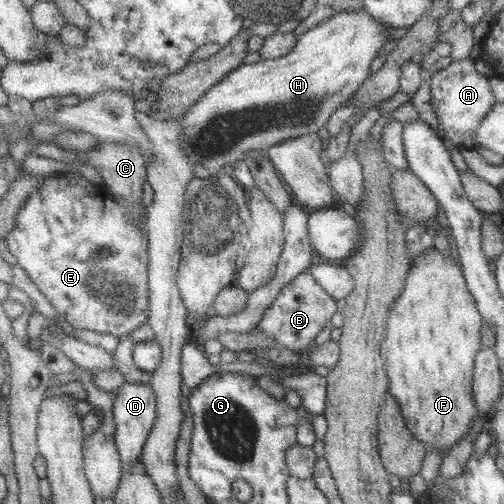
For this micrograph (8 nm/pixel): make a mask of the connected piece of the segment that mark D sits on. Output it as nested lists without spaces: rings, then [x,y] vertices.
[[[127,382],[117,390],[114,400],[114,417],[117,422],[116,444],[123,462],[123,470],[140,464],[147,440],[157,423],[158,408],[157,392],[151,382],[146,384]]]

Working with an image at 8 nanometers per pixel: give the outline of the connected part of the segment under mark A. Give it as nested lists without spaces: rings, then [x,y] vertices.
[[[474,59],[452,60],[445,68],[441,68],[432,75],[432,104],[437,111],[437,117],[443,123],[444,136],[448,137],[457,147],[476,147],[481,144],[477,131],[485,115],[496,106],[496,94],[492,90],[491,78],[477,72]]]

